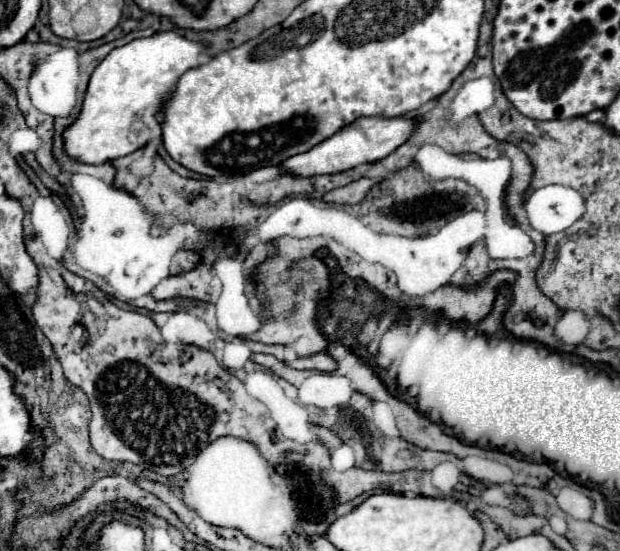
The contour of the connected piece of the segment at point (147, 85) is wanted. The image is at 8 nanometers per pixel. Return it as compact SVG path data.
M161 32L151 38L139 38L121 48L111 50L109 56L91 74L79 116L75 118L73 124L69 124L63 130L65 154L83 164L105 164L105 162L113 162L115 158L127 156L153 140L159 140L161 126L155 120L155 112L171 94L181 74L185 74L189 68L199 66L201 54L203 54L203 46L199 42L185 40L177 32Z

